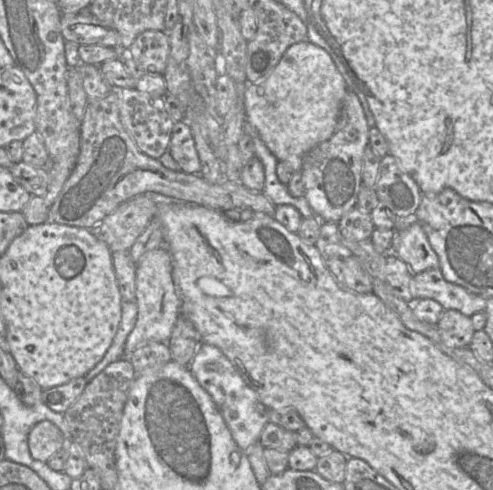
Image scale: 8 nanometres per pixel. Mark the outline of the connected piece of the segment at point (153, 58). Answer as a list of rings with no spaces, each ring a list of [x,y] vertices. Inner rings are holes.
[[[147,30],[137,36],[128,48],[134,61],[150,72],[163,74],[170,55],[166,32]]]

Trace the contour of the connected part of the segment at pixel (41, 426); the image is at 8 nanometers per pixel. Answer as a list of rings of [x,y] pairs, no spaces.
[[[50,421],[37,423],[29,432],[28,446],[31,456],[41,462],[47,462],[68,440],[61,430]]]

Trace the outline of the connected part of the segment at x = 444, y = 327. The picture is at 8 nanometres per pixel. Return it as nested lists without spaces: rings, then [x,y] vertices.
[[[444,310],[436,328],[443,342],[449,347],[468,347],[475,332],[471,317],[458,310]]]

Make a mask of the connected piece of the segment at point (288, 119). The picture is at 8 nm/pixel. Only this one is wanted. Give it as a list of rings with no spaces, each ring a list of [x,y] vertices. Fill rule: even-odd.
[[[305,39],[288,47],[279,63],[264,78],[255,83],[247,84],[244,93],[246,120],[248,120],[248,122],[256,129],[260,138],[266,144],[268,149],[278,159],[278,161],[285,161],[289,163],[289,165],[294,171],[300,171],[302,169],[303,156],[309,150],[311,150],[321,142],[328,140],[333,135],[340,115],[342,102],[348,89],[349,88],[347,82],[340,73],[340,71],[337,69],[337,66],[330,53],[325,49],[321,48],[320,46]]]

